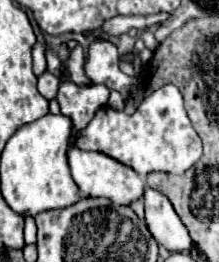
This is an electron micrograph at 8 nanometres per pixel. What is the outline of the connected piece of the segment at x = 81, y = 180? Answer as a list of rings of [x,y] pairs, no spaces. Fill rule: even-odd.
[[[70,137],[70,149],[68,149],[68,163],[72,171],[72,179],[78,185],[82,195],[90,197],[108,197],[110,201],[118,205],[130,205],[136,199],[142,199],[142,191],[146,183],[136,175],[134,169],[118,163],[116,159],[110,159],[108,155],[102,155],[98,151],[78,151],[74,147],[74,137]]]

